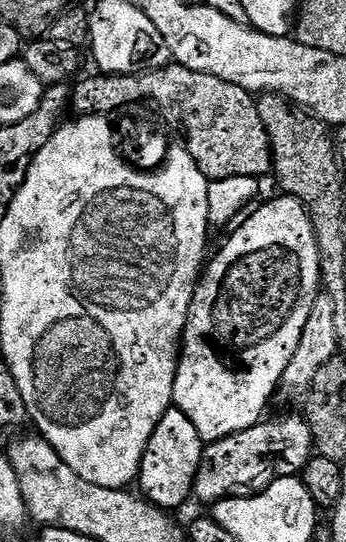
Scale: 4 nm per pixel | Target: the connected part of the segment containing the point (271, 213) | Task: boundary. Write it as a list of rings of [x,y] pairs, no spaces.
[[[285,194],[279,195],[279,197],[279,200],[270,200],[267,204],[260,205],[254,213],[250,212],[244,224],[230,232],[230,241],[215,254],[214,261],[212,261],[212,256],[209,263],[205,265],[198,282],[198,289],[195,290],[192,298],[192,306],[186,319],[186,331],[182,334],[173,403],[188,418],[188,422],[192,422],[192,426],[196,426],[196,430],[204,442],[223,440],[232,434],[248,430],[267,415],[267,413],[265,414],[266,407],[269,406],[274,391],[279,391],[284,370],[288,370],[288,362],[292,362],[292,354],[296,354],[296,346],[300,346],[300,338],[304,334],[304,322],[308,322],[308,314],[312,314],[312,302],[318,297],[320,291],[322,271],[316,246],[316,234],[310,221],[310,215],[306,213],[306,208],[296,198]]]

